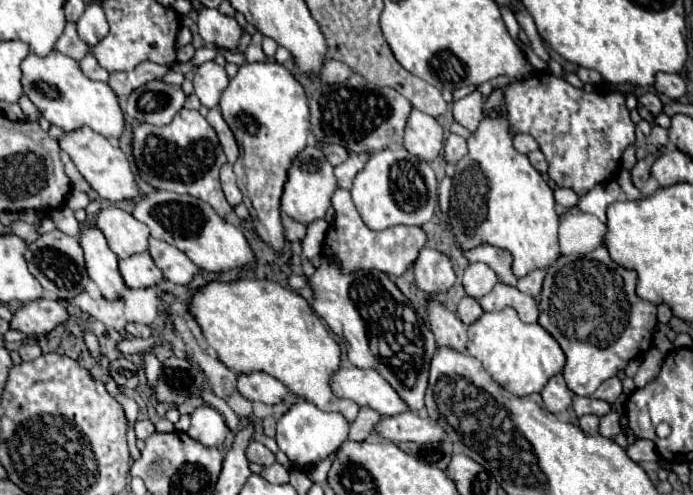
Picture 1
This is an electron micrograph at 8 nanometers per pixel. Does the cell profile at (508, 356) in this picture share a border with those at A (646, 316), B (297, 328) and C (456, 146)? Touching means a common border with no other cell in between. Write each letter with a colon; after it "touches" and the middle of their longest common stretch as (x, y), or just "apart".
A: touches (557, 342)
B: apart
C: apart

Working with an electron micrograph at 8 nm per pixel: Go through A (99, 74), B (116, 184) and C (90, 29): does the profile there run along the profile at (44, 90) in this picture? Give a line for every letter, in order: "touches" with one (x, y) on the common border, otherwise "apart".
A: touches (88, 76)
B: touches (89, 128)
C: apart

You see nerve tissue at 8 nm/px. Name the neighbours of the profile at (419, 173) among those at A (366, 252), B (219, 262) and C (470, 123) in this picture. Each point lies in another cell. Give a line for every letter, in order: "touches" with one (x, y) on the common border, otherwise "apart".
A: touches (372, 228)
B: apart
C: apart

